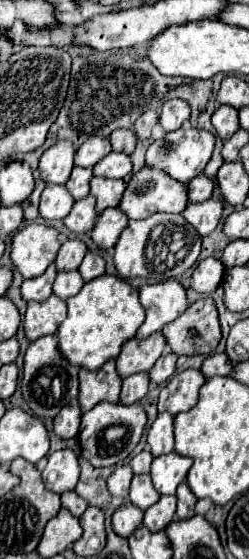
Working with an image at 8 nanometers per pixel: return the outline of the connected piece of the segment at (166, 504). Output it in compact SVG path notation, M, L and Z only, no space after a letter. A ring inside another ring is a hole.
M161 496L157 504L153 504L151 508L145 510L143 524L149 526L149 530L153 530L153 532L165 530L167 524L175 516L175 504L177 504L177 498L175 496Z

